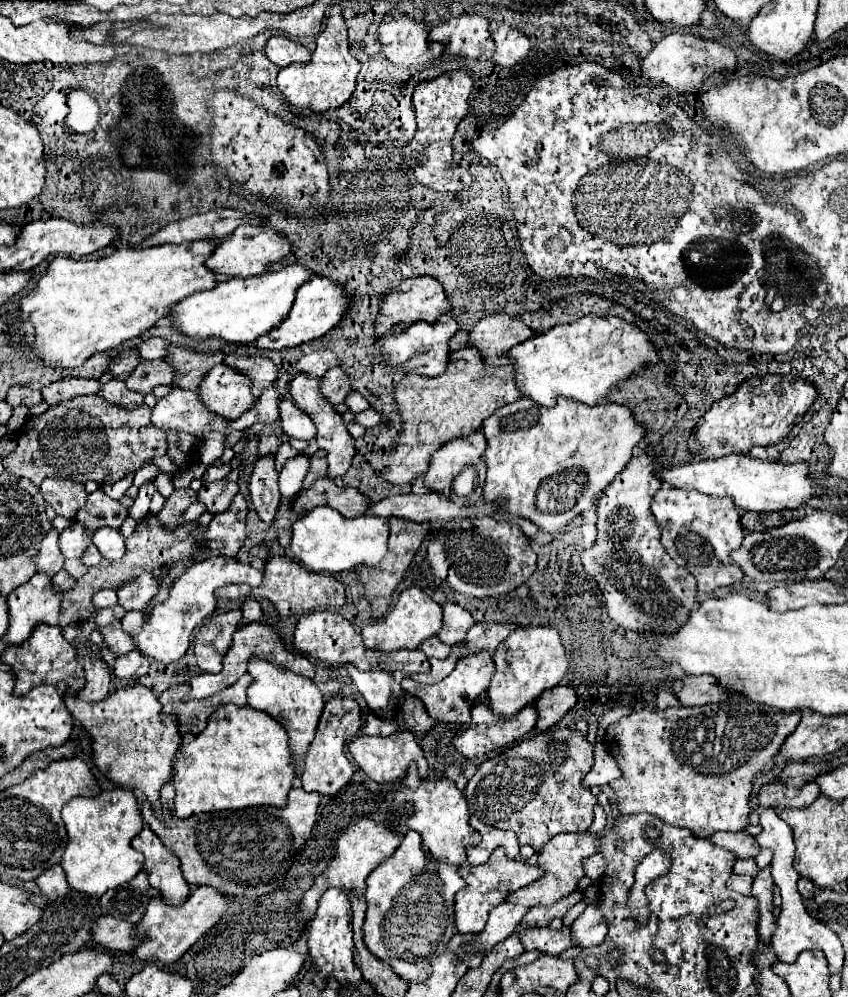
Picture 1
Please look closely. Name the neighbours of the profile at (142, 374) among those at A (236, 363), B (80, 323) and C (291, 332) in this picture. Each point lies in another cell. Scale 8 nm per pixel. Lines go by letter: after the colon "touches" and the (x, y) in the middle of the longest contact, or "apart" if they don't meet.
A: apart
B: apart
C: apart

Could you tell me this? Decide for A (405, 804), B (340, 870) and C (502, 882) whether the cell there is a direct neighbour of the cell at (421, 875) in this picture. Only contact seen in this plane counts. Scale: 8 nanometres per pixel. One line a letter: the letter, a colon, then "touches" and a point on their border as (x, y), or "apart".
A: touches (425, 849)
B: touches (379, 863)
C: touches (455, 895)

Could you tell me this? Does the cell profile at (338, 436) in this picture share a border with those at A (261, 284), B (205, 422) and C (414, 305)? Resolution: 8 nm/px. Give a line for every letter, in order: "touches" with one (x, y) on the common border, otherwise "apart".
A: apart
B: apart
C: apart

